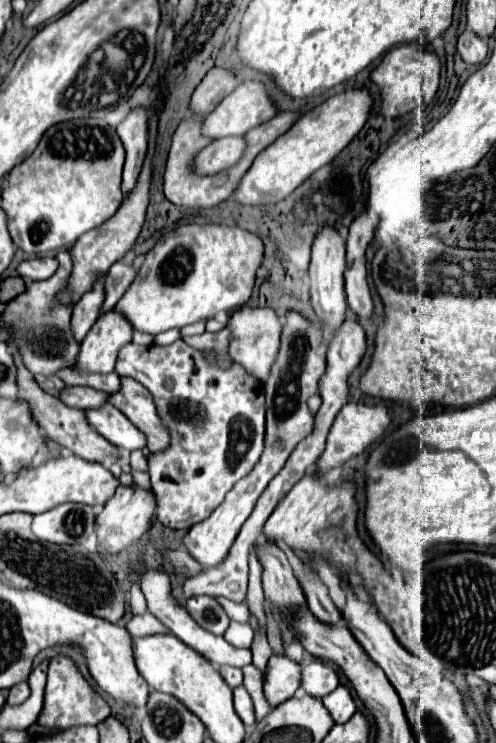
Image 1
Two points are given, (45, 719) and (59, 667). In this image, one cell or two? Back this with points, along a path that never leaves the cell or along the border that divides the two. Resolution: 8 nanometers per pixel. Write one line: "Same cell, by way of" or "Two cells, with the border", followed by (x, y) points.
Same cell, by way of (48, 703), (63, 697), (72, 686)

